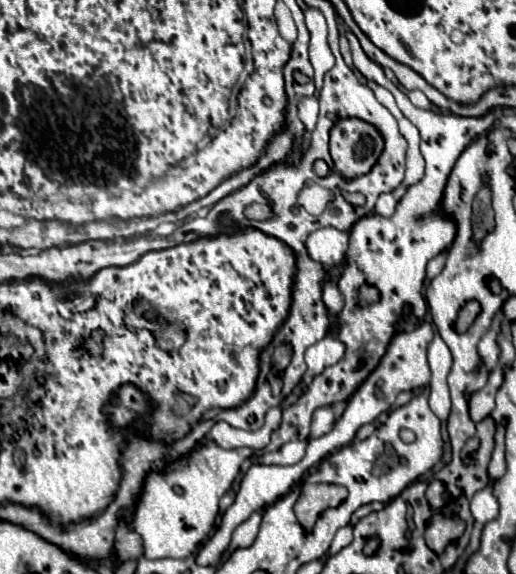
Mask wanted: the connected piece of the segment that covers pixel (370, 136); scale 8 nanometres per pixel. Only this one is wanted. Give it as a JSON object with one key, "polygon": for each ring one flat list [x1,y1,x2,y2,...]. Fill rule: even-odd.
{"polygon":[[344,118,330,130,330,154,344,178,366,174,384,148,382,134,360,118]]}

